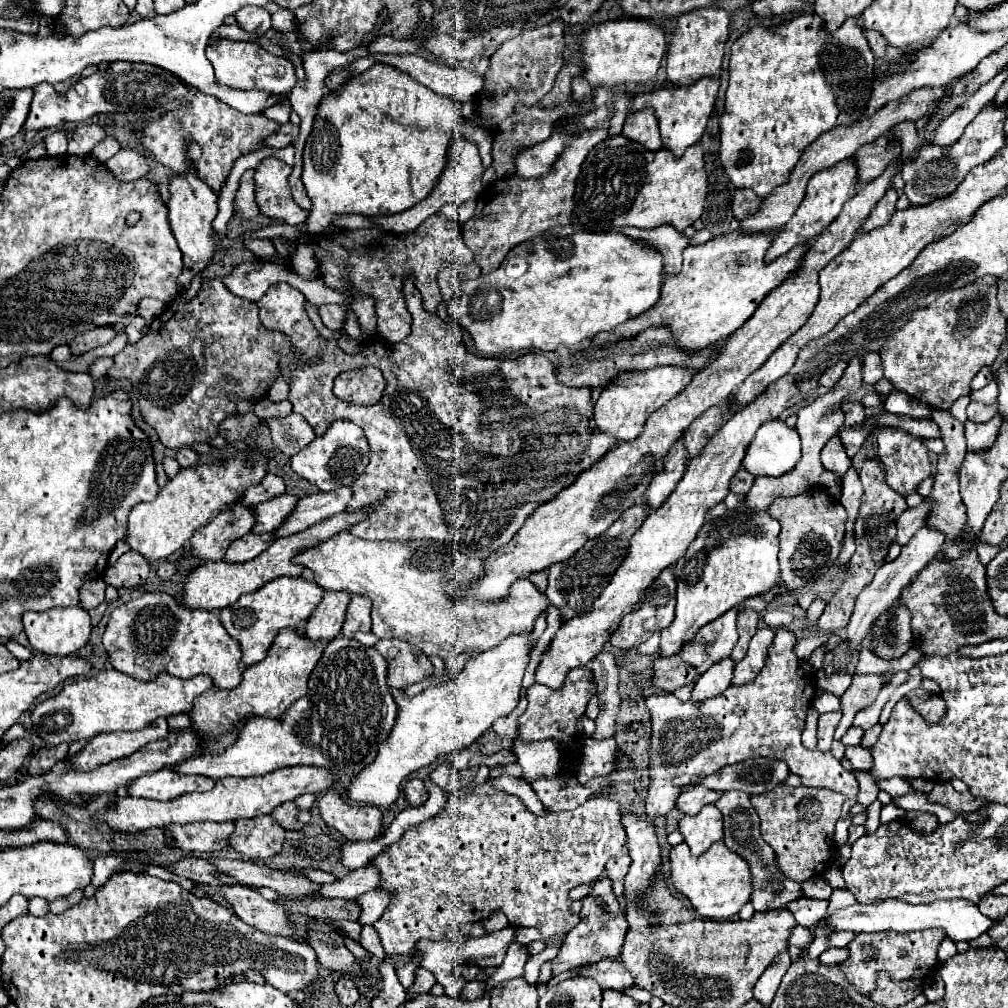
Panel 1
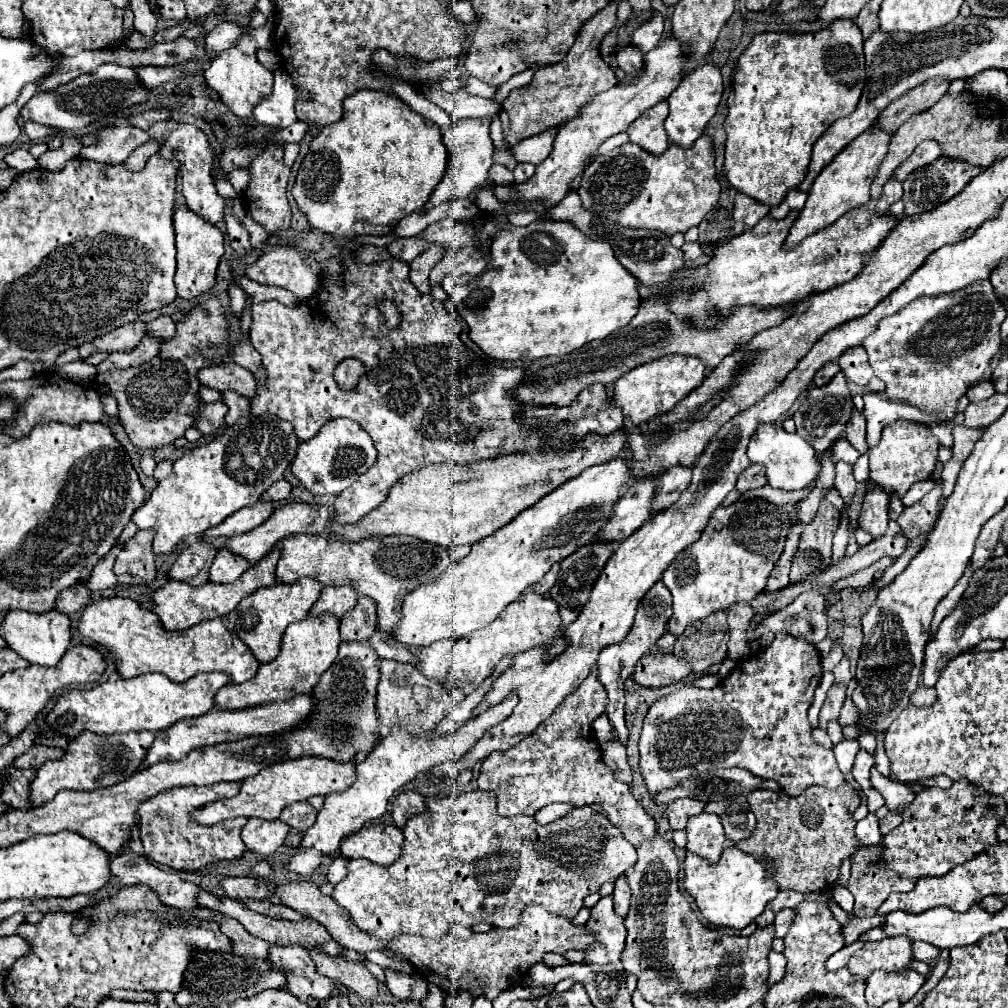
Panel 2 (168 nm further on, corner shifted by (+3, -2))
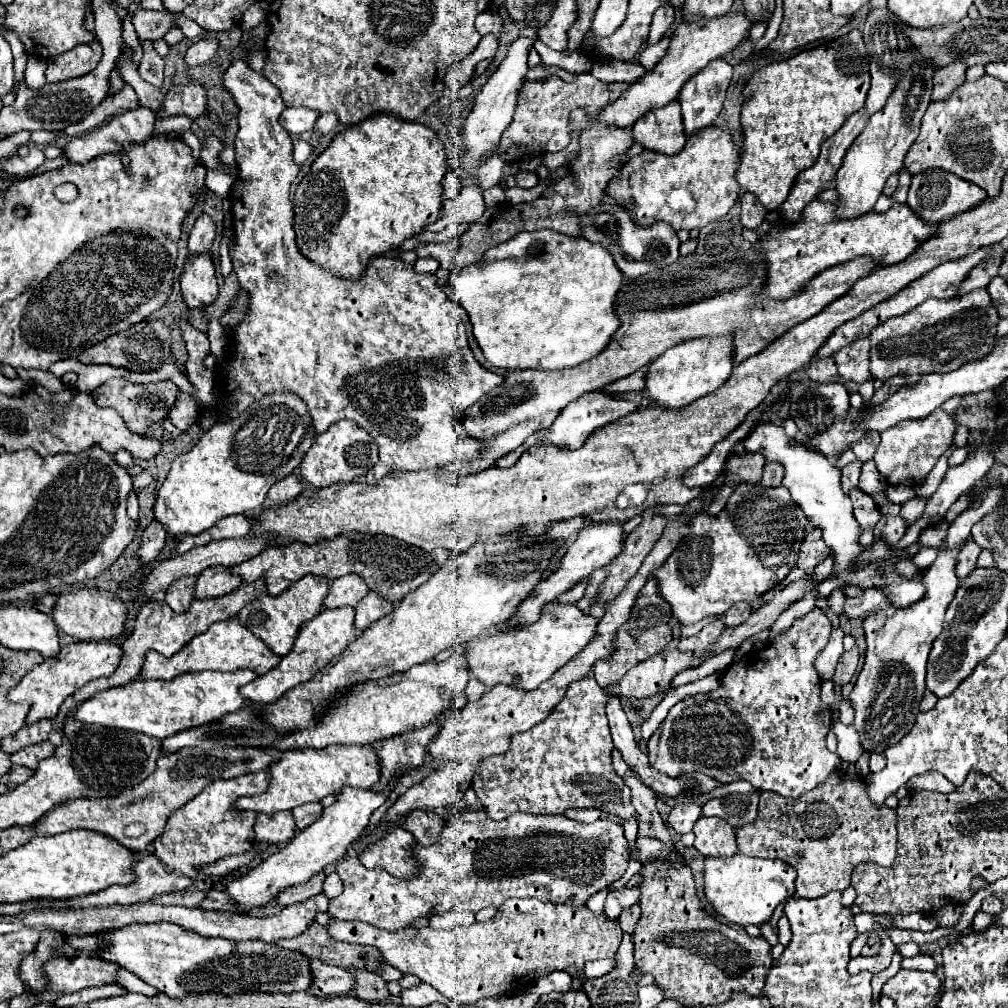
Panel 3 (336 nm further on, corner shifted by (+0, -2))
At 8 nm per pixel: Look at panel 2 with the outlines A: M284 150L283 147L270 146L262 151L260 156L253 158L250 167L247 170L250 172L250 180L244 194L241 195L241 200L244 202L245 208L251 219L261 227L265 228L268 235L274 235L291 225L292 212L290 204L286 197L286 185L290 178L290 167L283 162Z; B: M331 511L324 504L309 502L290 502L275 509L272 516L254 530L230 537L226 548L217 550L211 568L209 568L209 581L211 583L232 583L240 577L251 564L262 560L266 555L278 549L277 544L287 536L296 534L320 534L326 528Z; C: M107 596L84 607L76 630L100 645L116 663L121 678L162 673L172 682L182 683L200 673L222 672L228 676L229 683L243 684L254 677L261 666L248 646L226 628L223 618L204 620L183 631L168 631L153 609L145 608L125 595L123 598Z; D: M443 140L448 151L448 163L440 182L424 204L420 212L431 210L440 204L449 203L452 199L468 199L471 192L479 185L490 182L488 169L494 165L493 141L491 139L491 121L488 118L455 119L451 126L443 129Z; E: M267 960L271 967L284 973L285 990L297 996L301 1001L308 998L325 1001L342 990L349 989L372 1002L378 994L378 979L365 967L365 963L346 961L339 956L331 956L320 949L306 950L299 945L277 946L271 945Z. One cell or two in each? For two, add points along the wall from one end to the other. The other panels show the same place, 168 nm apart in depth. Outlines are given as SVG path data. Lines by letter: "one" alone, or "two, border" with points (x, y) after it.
A: one
B: two, border (226, 547), (238, 554), (251, 563)
C: one
D: one
E: two, border (309, 951), (309, 956), (315, 968), (329, 979), (332, 979), (340, 987)

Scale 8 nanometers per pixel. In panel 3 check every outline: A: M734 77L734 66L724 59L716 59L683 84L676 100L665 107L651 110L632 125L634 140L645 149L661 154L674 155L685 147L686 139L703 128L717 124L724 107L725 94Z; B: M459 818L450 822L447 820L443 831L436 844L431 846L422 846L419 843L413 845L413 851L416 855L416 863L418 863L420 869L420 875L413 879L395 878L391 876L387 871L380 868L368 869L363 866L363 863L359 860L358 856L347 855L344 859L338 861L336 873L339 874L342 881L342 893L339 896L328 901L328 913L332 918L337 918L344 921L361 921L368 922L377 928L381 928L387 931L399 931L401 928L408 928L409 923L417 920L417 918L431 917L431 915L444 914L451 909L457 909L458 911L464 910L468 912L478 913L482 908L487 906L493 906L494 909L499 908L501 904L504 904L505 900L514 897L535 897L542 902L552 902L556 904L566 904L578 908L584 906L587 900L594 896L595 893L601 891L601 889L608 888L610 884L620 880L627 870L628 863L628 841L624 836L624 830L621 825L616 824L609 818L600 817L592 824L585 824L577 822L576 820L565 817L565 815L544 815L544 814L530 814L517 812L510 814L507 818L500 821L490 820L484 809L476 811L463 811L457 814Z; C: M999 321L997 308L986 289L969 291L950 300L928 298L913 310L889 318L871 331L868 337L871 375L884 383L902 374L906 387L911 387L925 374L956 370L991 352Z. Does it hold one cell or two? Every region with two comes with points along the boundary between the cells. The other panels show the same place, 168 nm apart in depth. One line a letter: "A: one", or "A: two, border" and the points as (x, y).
A: two, border (676, 98), (681, 110), (683, 132), (687, 136)
B: one
C: one

